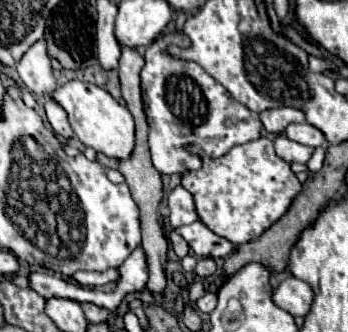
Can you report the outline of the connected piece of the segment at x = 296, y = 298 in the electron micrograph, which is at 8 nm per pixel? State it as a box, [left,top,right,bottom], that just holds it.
[272,276,314,316]

